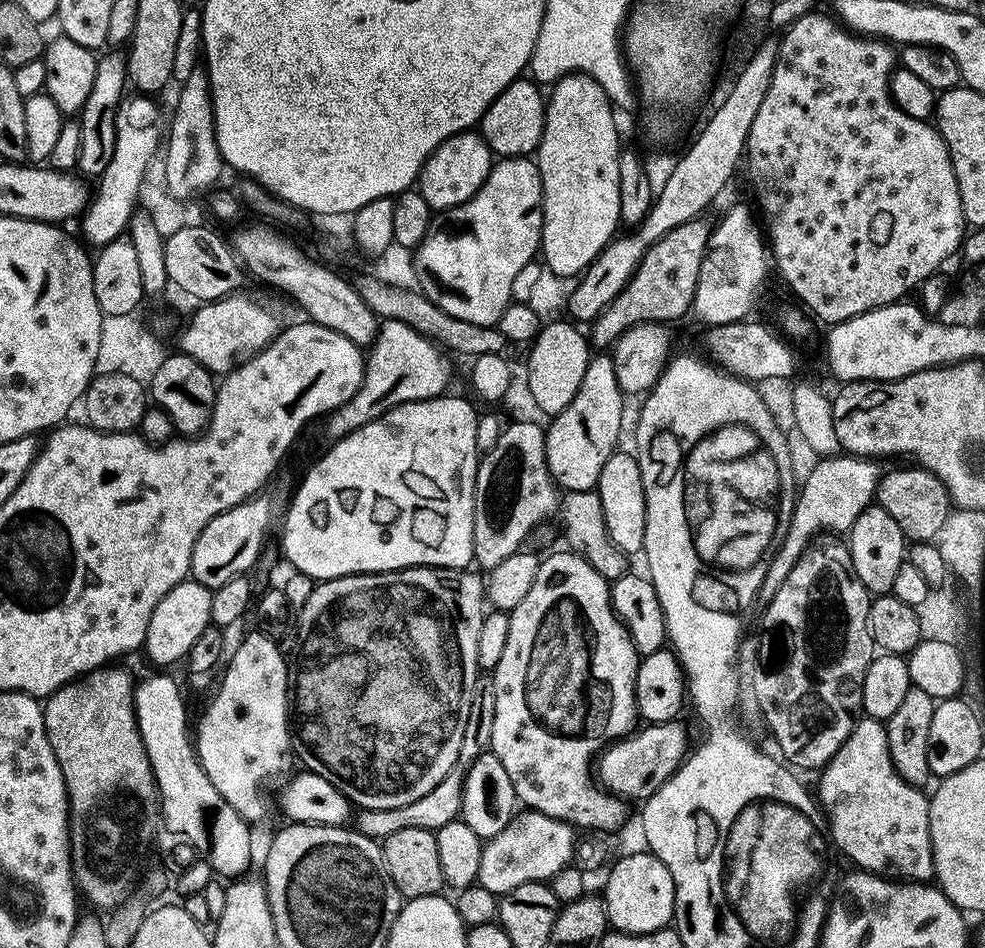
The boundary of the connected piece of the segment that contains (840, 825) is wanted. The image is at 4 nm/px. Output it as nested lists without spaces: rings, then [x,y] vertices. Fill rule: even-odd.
[[[861,719],[854,734],[838,750],[828,767],[823,769],[818,800],[832,829],[832,843],[853,860],[857,869],[897,882],[928,884],[935,881],[935,860],[931,846],[929,797],[921,789],[908,784],[898,774],[888,749],[888,729],[879,720]]]

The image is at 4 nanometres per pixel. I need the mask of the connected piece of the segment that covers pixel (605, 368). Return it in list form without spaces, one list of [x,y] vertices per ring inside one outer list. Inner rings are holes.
[[[600,354],[593,357],[591,366],[587,368],[586,379],[582,382],[582,390],[578,392],[574,402],[551,421],[551,428],[547,429],[547,462],[549,470],[557,485],[566,492],[581,494],[595,491],[600,484],[603,467],[606,466],[613,454],[619,449],[622,428],[624,426],[624,401],[626,396],[621,390],[616,378],[613,357]]]

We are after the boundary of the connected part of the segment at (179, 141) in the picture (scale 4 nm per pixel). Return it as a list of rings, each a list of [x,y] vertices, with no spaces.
[[[207,71],[192,72],[184,89],[180,92],[180,101],[176,104],[176,117],[172,120],[172,137],[167,137],[168,161],[164,164],[162,175],[165,178],[169,193],[180,201],[191,201],[199,192],[207,193],[220,183],[220,175],[226,172],[224,160],[218,150],[216,123],[212,91]]]

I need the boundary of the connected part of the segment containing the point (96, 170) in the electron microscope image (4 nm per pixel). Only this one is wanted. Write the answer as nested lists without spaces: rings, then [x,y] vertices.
[[[118,50],[110,53],[112,54],[106,57],[103,55],[98,61],[94,88],[80,113],[81,152],[77,171],[87,179],[96,180],[103,177],[117,152],[117,116],[125,101],[124,92],[130,82],[127,55],[120,54],[122,52]]]

